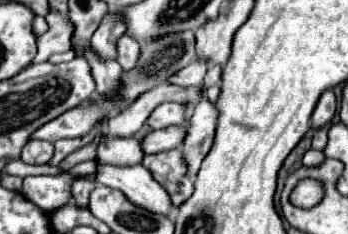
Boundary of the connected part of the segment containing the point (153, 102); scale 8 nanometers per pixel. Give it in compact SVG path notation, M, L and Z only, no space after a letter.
M156 85L156 89L144 91L128 109L120 111L110 123L108 123L108 133L110 137L132 137L148 119L148 115L158 107L160 103L166 101L176 101L182 105L196 105L202 99L202 89L200 87L176 87L176 85Z

